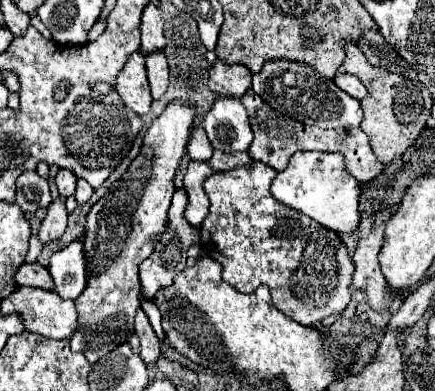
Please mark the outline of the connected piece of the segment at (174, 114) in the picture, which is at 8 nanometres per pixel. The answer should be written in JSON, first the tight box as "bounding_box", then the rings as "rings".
{"bounding_box":[70,101,194,363],"rings":[[[172,101],[168,109],[154,119],[144,135],[138,157],[130,163],[126,175],[96,201],[86,223],[88,287],[76,299],[80,313],[78,329],[70,339],[72,351],[82,351],[90,363],[108,355],[126,343],[134,333],[134,317],[140,309],[138,265],[150,255],[152,243],[160,239],[166,227],[166,213],[174,195],[174,175],[190,137],[194,109],[188,101]]]}

